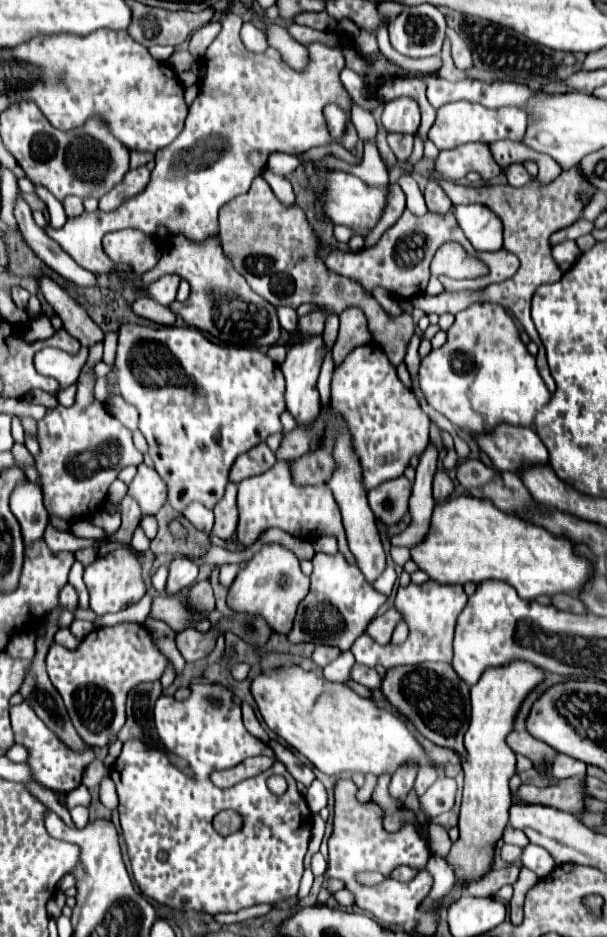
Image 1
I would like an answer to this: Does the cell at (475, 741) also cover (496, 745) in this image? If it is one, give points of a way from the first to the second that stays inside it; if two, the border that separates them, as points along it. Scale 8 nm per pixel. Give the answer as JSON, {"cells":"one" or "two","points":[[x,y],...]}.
{"cells":"one","points":[[486,741]]}

